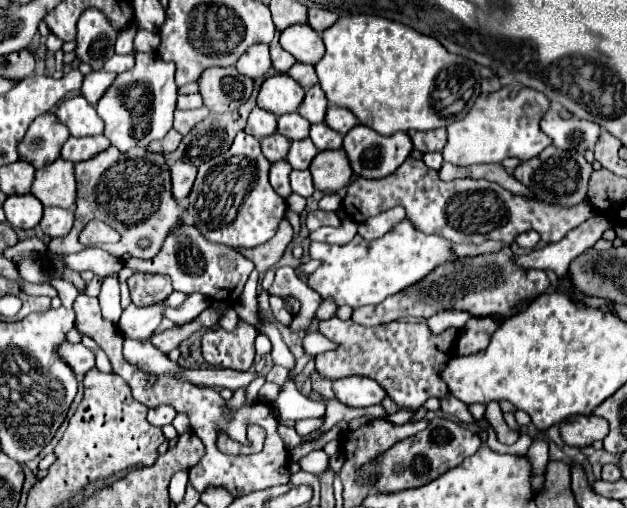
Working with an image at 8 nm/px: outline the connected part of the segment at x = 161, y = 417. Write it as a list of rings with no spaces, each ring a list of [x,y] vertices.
[[[156,406],[148,412],[148,422],[152,426],[160,428],[164,424],[170,424],[174,420],[174,416],[176,416],[176,410],[172,406]]]

